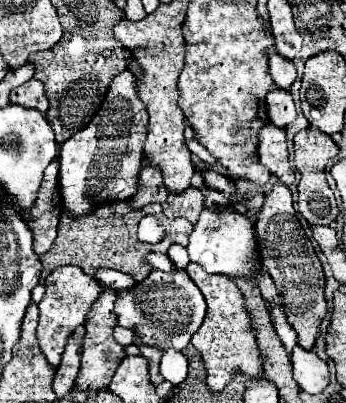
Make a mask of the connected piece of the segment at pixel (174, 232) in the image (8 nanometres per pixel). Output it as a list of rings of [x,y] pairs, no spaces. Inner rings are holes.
[[[118,200],[118,202],[108,202],[108,204],[98,204],[96,208],[92,208],[90,212],[86,212],[84,216],[74,216],[64,208],[62,210],[62,216],[60,216],[60,224],[58,224],[58,236],[50,248],[50,252],[42,254],[40,260],[42,260],[42,280],[58,266],[64,266],[64,264],[76,264],[80,266],[86,274],[94,274],[102,268],[114,268],[114,270],[120,270],[120,272],[128,272],[136,278],[136,282],[142,282],[148,274],[150,274],[150,266],[146,266],[142,262],[144,254],[146,252],[166,252],[170,244],[182,244],[186,246],[188,244],[188,236],[192,232],[192,224],[184,218],[178,218],[178,220],[168,220],[162,212],[162,206],[160,204],[148,204],[140,210],[134,210],[128,206],[128,200]],[[142,216],[156,216],[158,220],[164,226],[166,234],[162,238],[162,242],[157,244],[144,244],[138,240],[138,234],[136,234],[136,224],[140,222]]]

